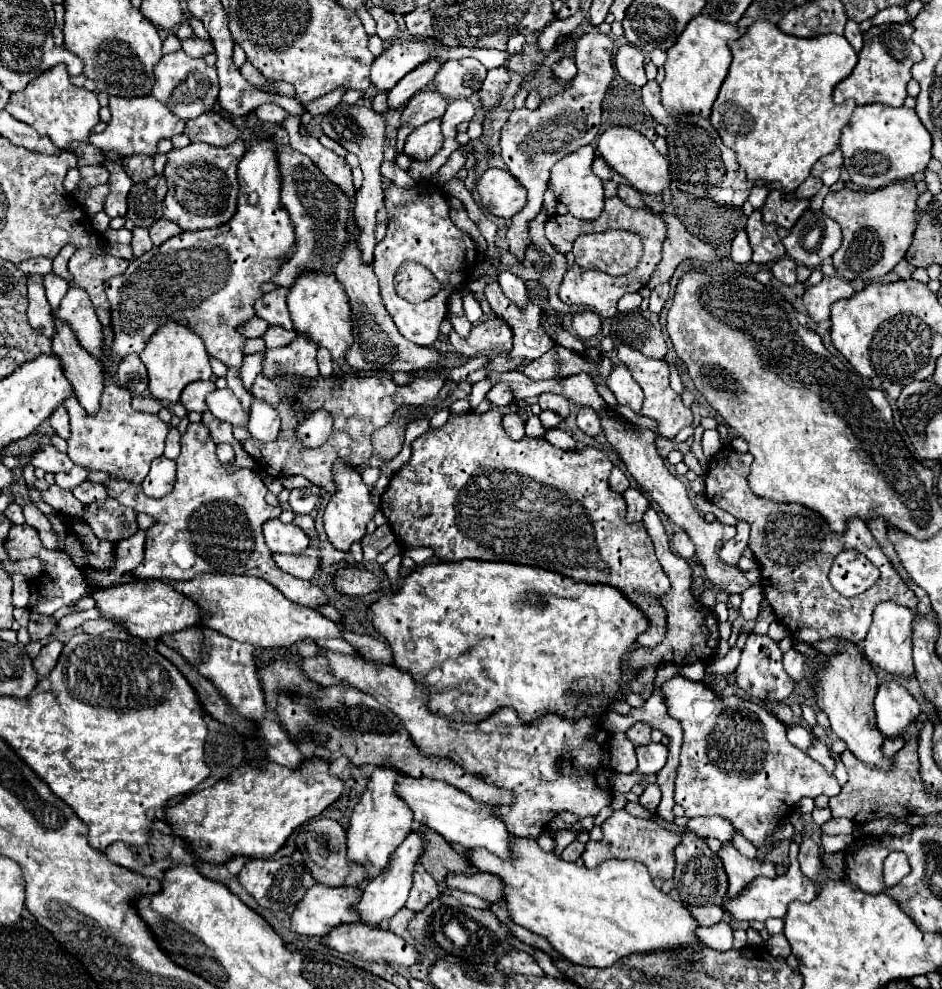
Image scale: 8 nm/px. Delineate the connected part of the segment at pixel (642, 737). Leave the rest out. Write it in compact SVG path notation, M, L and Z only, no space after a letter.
M635 722L629 730L627 730L627 736L629 740L635 744L635 746L645 746L651 742L651 726L645 724L645 722Z

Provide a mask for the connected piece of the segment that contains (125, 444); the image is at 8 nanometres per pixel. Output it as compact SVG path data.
M113 378L105 380L101 410L95 416L87 414L75 396L65 402L65 408L71 420L71 438L67 440L67 454L79 466L85 466L89 470L105 470L113 478L125 478L141 484L149 472L151 460L163 456L169 424L165 424L157 414L143 414L133 410L131 394L119 384L115 384Z

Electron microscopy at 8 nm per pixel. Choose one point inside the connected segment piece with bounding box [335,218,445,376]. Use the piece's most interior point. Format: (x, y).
(379, 347)

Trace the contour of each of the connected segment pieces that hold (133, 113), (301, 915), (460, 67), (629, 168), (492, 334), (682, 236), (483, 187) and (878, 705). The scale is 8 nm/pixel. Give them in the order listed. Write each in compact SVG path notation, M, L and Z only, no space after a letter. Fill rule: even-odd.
M153 96L145 98L109 98L109 110L111 110L111 122L107 124L107 130L101 134L91 136L91 144L101 148L103 152L115 150L121 156L133 156L133 154L147 154L153 156L157 152L159 140L171 138L175 134L181 134L185 130L185 122L179 120L165 104L155 100Z
M315 884L309 888L303 896L303 900L297 904L293 916L291 916L291 930L303 936L317 936L323 938L329 928L335 928L337 924L349 924L357 920L357 900L361 900L361 888L345 886L345 888L325 888L323 884Z
M475 58L449 60L437 72L433 84L439 94L449 98L467 98L475 94L487 76L487 68Z
M611 126L607 128L599 142L597 142L597 148L603 156L603 160L615 170L619 172L621 176L627 178L627 182L643 192L643 194L663 194L665 188L669 188L671 184L671 178L669 178L669 160L667 156L663 156L651 140L647 140L643 134L631 130L631 128L623 128L623 126Z
M499 316L471 328L469 338L465 340L453 330L449 340L453 350L465 358L473 358L481 352L491 356L507 356L513 350L513 330Z
M663 216L667 222L667 240L663 242L663 260L659 262L657 270L653 272L647 288L655 288L659 284L667 284L673 276L677 264L685 258L697 258L703 262L721 262L721 254L715 246L701 242L699 238L691 236L685 226L675 216Z
M489 168L477 182L481 204L501 218L513 218L527 200L525 188L517 180L499 168Z
M895 680L885 682L885 686L879 686L879 692L875 696L875 714L877 714L877 726L887 738L905 736L905 728L917 718L921 712L917 700Z

